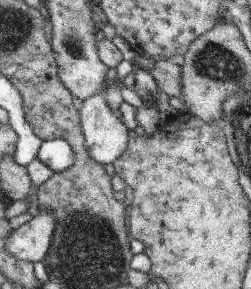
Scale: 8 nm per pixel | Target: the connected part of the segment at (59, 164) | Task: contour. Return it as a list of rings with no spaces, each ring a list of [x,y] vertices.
[[[63,138],[43,140],[37,158],[54,173],[67,171],[78,163],[72,143]]]

